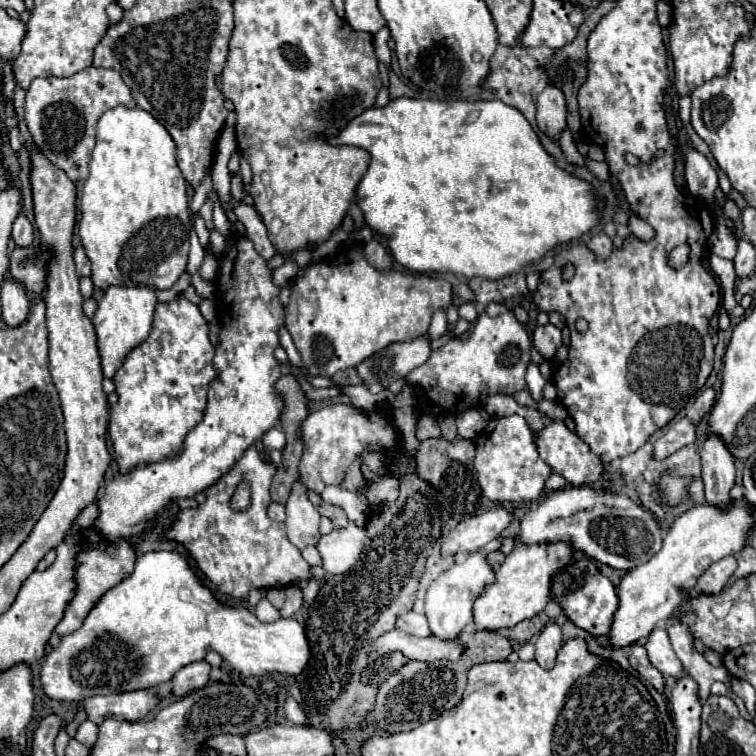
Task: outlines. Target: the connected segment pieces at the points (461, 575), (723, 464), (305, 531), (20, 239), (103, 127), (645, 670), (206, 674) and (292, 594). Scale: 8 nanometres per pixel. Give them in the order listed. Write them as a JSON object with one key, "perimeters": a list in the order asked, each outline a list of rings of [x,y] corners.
{"perimeters":[[[[474,551],[466,557],[464,563],[456,563],[448,571],[444,571],[430,585],[424,601],[432,635],[444,641],[456,639],[462,633],[462,629],[468,623],[472,623],[472,603],[478,597],[478,591],[482,591],[482,587],[486,587],[486,583],[492,583],[492,581],[494,581],[494,569],[486,563],[484,551]]],[[[706,437],[702,445],[702,479],[708,505],[728,509],[732,505],[730,489],[734,487],[734,457],[718,437]]],[[[296,483],[288,503],[286,503],[286,533],[292,545],[298,549],[306,549],[310,545],[318,545],[320,531],[318,531],[320,515],[314,505],[306,497],[306,487]]],[[[18,215],[18,219],[14,221],[12,225],[12,239],[18,247],[28,247],[34,239],[34,229],[32,229],[32,223],[24,217],[24,215]]],[[[140,107],[108,109],[98,119],[96,147],[90,159],[90,175],[84,183],[80,197],[80,223],[78,235],[84,245],[86,257],[92,263],[92,283],[96,289],[106,291],[108,287],[140,287],[170,289],[188,261],[188,233],[190,213],[186,179],[176,165],[176,147],[170,133]]],[[[642,645],[630,647],[628,661],[630,661],[630,665],[632,665],[648,683],[652,683],[658,691],[664,689],[664,677],[662,677],[662,673],[650,663],[650,659],[648,659],[648,655],[646,655],[646,649],[644,649]]],[[[198,661],[182,667],[172,679],[172,695],[186,695],[192,689],[202,689],[210,679],[210,663]]],[[[292,585],[288,587],[288,603],[280,609],[282,617],[294,617],[294,613],[302,607],[302,589]]]]}

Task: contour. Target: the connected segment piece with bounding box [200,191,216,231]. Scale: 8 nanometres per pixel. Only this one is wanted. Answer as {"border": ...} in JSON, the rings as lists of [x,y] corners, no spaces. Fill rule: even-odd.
{"border":[[[212,191],[212,193],[206,197],[206,201],[204,201],[202,209],[200,209],[200,215],[202,215],[208,231],[214,231],[214,223],[212,223],[212,203],[214,203],[214,197],[216,197],[216,193]]]}

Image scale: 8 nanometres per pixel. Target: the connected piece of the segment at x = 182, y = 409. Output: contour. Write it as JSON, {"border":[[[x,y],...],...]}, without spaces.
{"border":[[[178,293],[168,303],[156,305],[154,325],[148,339],[126,355],[122,367],[114,375],[118,403],[110,407],[108,433],[120,473],[130,473],[140,465],[158,463],[182,453],[188,431],[194,429],[204,417],[208,387],[214,379],[218,379],[218,371],[214,367],[214,351],[216,349],[210,343],[206,319],[202,317],[200,309],[192,305],[182,293]]]}

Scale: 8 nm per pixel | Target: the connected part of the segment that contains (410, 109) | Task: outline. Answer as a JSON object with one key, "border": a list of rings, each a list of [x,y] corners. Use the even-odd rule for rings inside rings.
{"border":[[[392,99],[386,107],[370,107],[362,111],[358,117],[354,117],[344,129],[340,129],[336,135],[324,135],[324,139],[332,145],[354,145],[370,153],[370,165],[364,173],[362,181],[356,187],[356,205],[364,213],[366,225],[378,233],[380,237],[388,239],[388,247],[394,255],[394,259],[418,273],[452,273],[462,277],[484,277],[484,279],[502,279],[506,275],[518,273],[520,267],[526,263],[534,263],[544,257],[544,253],[558,243],[566,243],[570,239],[582,237],[588,229],[596,225],[596,199],[592,197],[592,189],[586,181],[580,181],[566,171],[558,169],[554,165],[554,159],[542,149],[534,129],[524,119],[524,115],[502,103],[502,101],[434,101],[434,99]]]}

